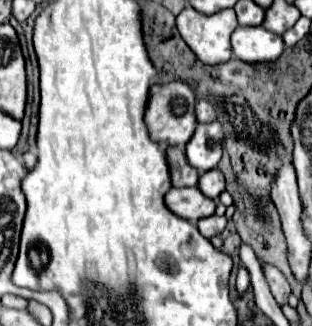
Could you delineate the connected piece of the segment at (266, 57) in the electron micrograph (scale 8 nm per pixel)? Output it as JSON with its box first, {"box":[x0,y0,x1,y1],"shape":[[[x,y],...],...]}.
{"box":[232,25,284,63],"shape":[[[262,25],[238,27],[232,33],[232,51],[238,59],[246,63],[276,61],[284,51],[284,41]]]}

